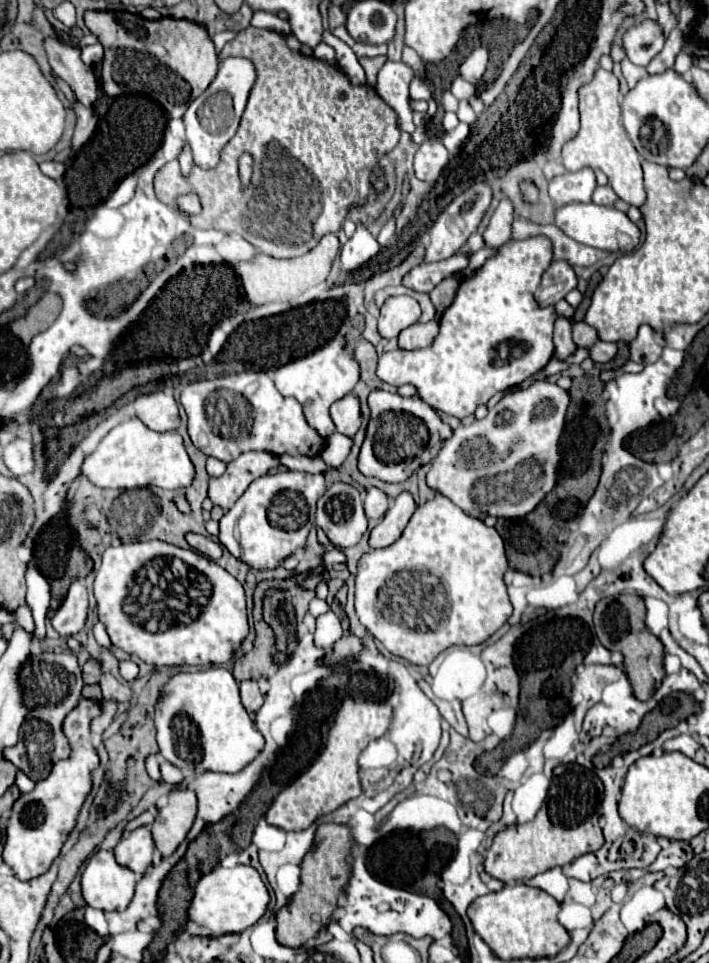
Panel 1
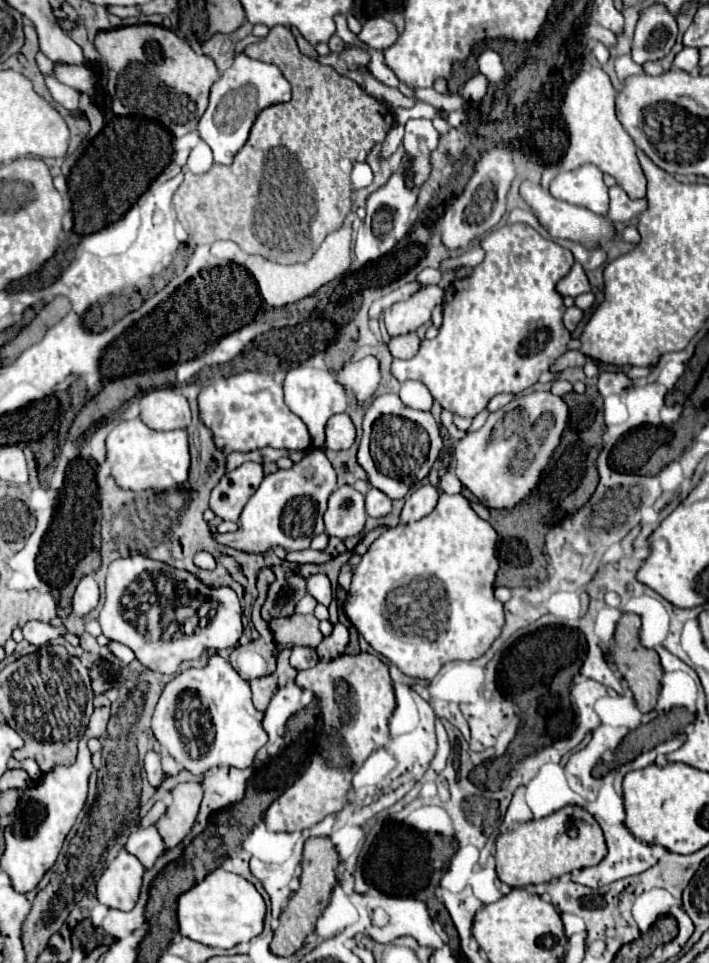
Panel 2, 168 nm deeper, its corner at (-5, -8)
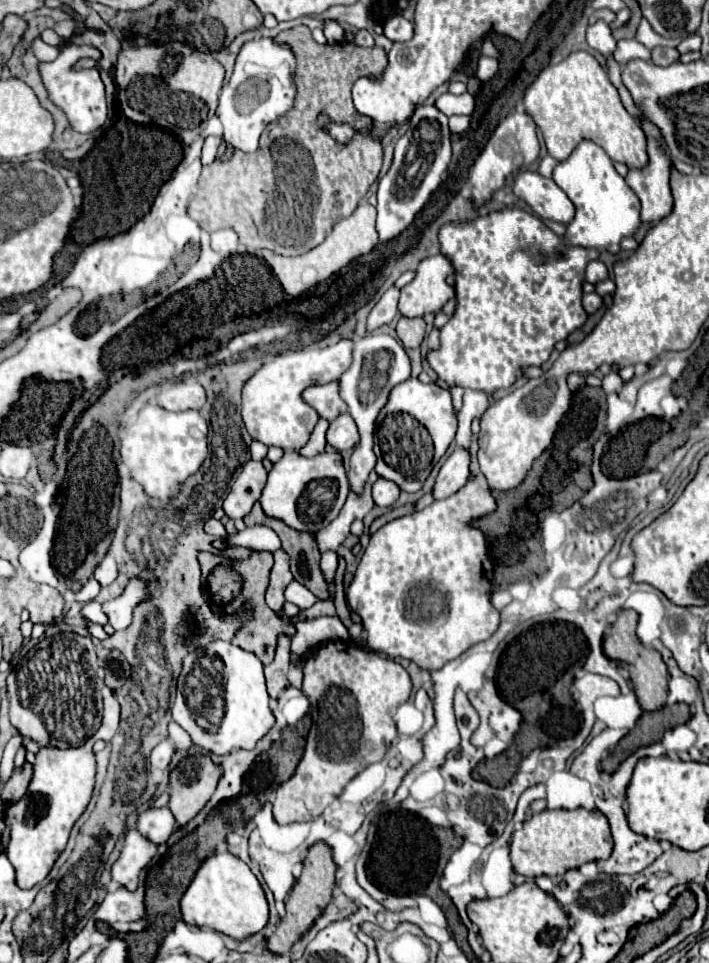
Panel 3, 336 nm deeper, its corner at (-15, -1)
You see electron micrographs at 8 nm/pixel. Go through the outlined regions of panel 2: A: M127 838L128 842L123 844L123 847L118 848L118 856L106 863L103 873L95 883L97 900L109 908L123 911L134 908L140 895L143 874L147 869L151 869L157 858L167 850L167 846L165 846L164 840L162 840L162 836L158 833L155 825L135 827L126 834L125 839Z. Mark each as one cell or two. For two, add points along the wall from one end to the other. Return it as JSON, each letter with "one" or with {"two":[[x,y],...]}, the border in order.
{"A":{"two":[[122,847],[135,857],[147,868]]}}

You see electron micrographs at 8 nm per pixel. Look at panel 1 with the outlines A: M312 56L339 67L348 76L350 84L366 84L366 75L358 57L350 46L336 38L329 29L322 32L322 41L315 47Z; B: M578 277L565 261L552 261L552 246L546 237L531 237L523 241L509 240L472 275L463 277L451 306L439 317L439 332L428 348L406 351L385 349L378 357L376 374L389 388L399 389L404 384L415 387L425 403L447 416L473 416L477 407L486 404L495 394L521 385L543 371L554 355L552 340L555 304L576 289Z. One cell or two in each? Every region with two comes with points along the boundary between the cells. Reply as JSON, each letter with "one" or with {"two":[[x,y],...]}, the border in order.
{"A":{"two":[[322,41],[334,51],[337,65]]},"B":{"two":[[552,261],[542,272],[540,282],[533,293],[533,297],[541,307],[554,306]]}}

